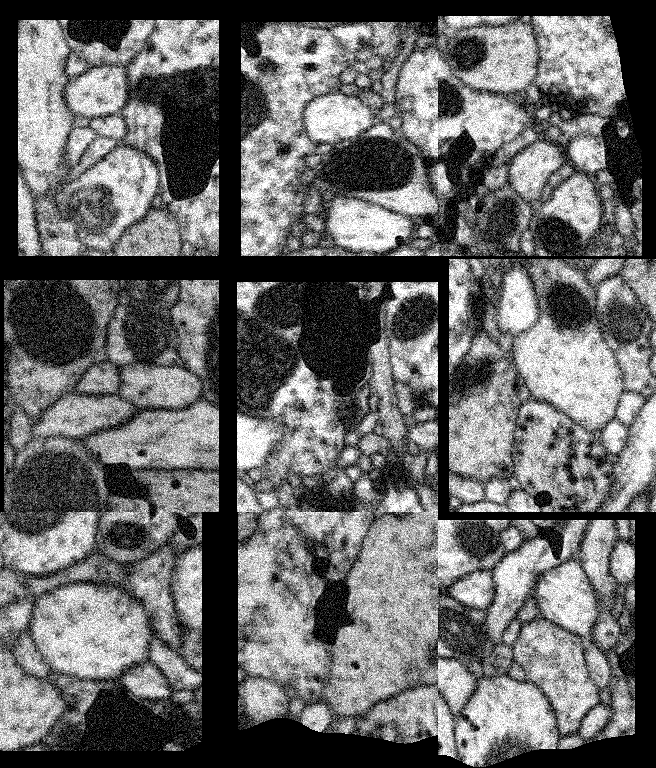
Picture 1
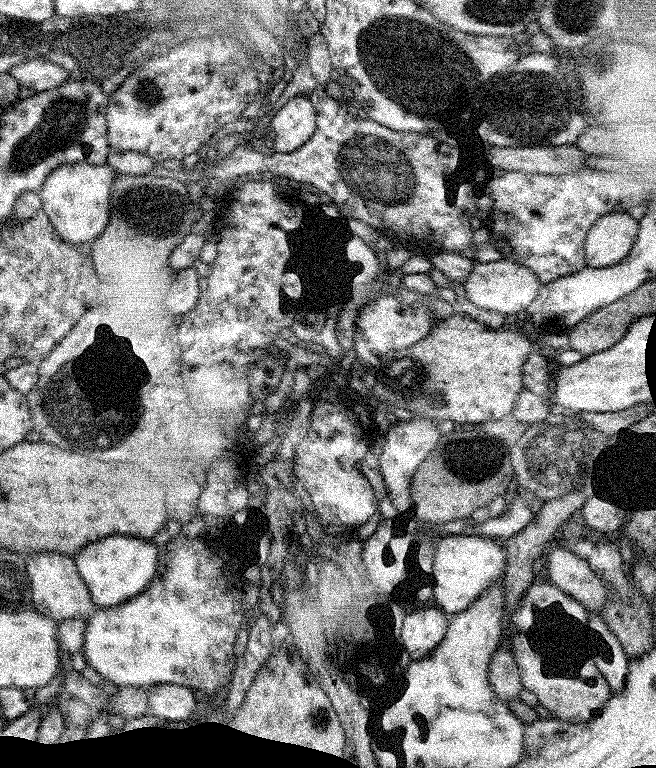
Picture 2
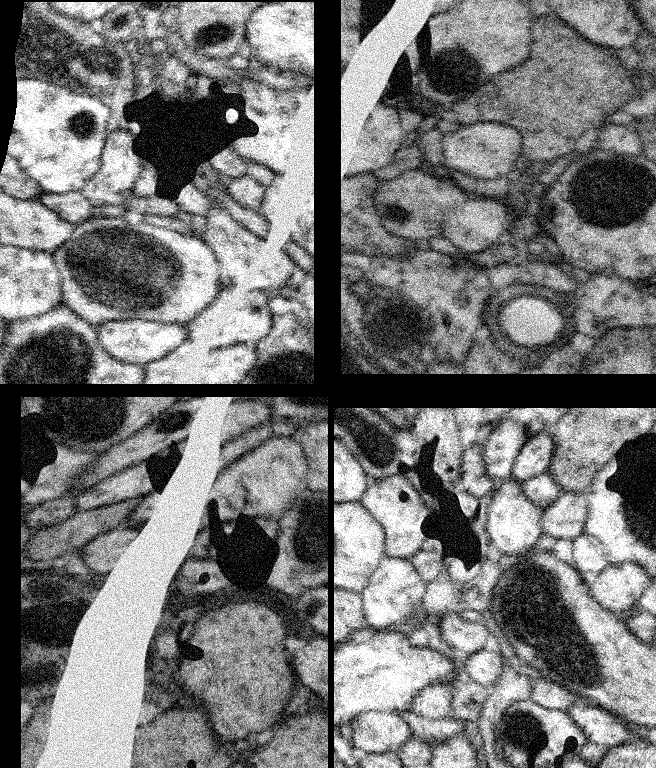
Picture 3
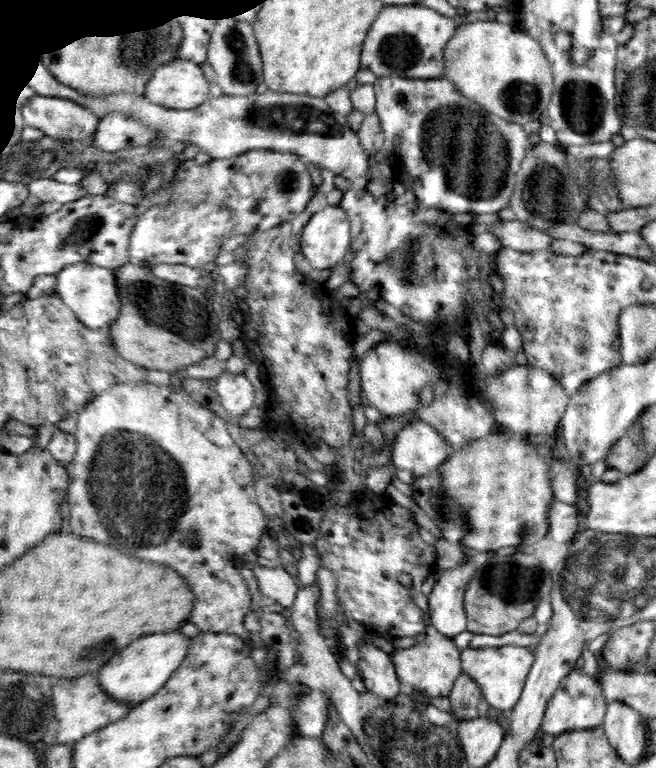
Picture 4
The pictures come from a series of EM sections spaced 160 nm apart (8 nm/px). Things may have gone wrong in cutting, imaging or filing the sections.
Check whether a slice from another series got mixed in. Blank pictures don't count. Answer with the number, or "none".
3

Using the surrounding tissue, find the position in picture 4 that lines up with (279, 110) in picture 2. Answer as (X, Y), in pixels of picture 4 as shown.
(313, 220)

